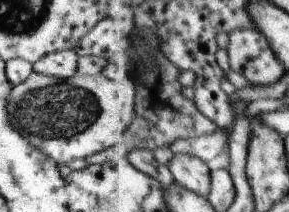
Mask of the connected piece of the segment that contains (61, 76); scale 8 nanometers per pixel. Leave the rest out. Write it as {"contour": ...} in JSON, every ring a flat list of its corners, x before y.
{"contour":[[73,50,46,53,31,64,31,69,36,74,48,76,50,79,66,80,76,74,77,57]]}

